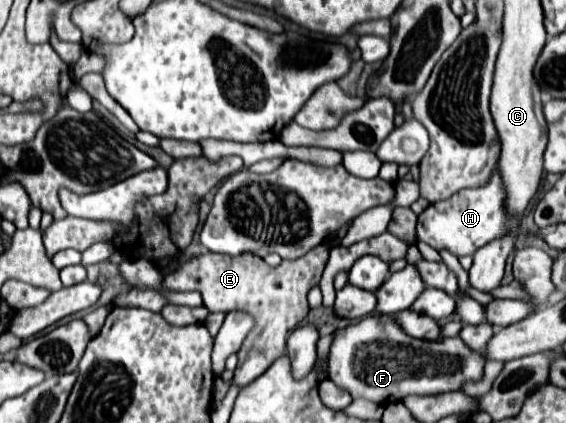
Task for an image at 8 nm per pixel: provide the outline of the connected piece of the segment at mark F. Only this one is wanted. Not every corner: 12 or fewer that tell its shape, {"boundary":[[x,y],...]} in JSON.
{"boundary":[[391,315],[337,331],[331,381],[381,405],[459,391],[483,361]]}

